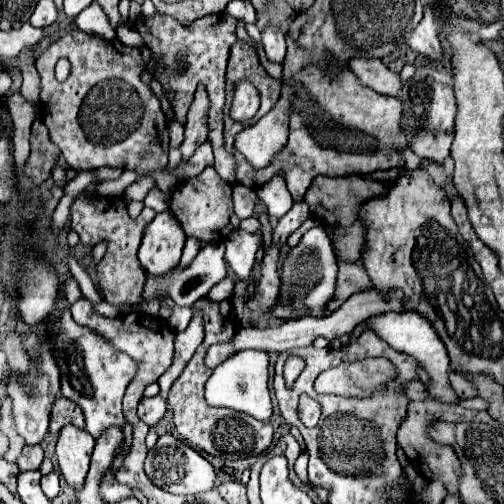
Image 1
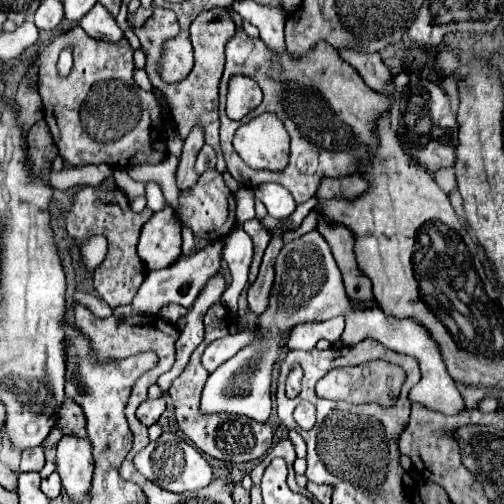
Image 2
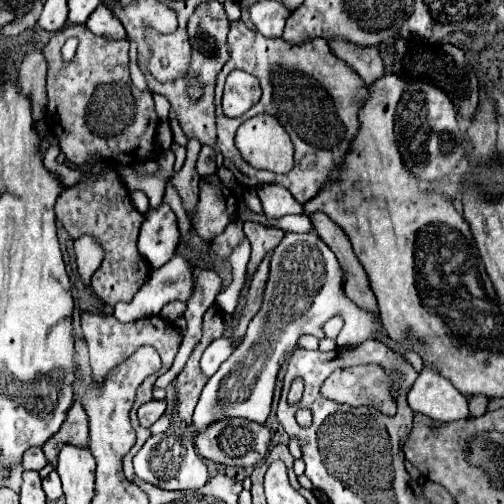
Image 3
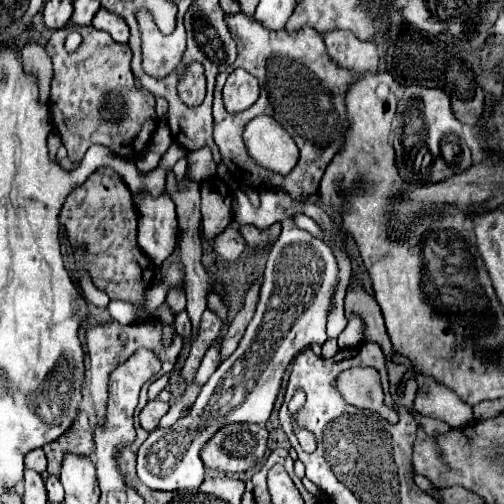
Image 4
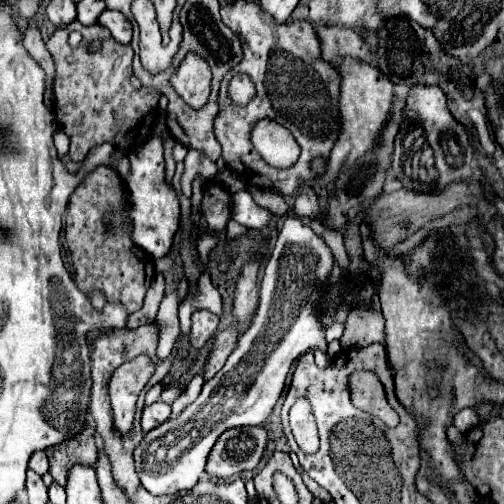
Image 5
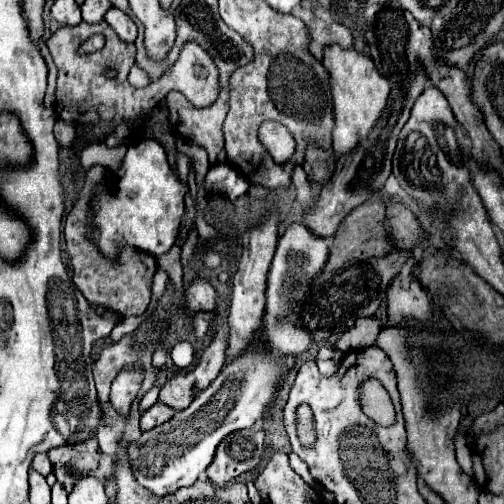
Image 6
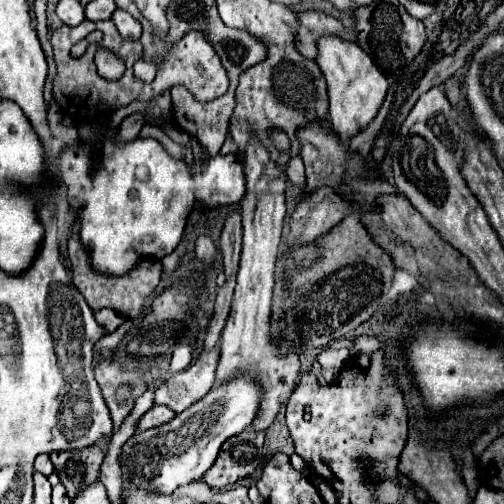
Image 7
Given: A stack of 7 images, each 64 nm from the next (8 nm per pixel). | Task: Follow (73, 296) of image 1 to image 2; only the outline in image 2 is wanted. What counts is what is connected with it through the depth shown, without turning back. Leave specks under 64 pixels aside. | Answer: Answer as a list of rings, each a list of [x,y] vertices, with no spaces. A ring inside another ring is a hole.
[[[80,288],[74,290],[74,302],[86,305],[99,318],[106,318],[113,315],[112,308],[107,303],[105,305],[105,301],[84,292],[84,290],[80,290]]]

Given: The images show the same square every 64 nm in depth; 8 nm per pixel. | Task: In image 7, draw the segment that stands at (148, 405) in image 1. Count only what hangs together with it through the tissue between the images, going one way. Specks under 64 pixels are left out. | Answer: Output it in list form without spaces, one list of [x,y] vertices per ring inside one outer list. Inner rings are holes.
[[[152,406],[152,408],[138,420],[138,430],[148,430],[148,428],[162,426],[164,422],[172,420],[174,416],[176,416],[174,410],[170,410],[168,406]]]

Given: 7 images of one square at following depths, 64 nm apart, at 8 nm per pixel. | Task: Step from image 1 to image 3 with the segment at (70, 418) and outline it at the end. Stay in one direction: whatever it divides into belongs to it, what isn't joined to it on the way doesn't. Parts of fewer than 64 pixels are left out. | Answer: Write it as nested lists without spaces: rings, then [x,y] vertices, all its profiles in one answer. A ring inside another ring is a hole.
[[[78,400],[72,402],[72,406],[66,412],[66,418],[64,418],[64,424],[60,426],[60,430],[52,436],[52,440],[48,440],[42,446],[46,458],[48,458],[48,462],[52,466],[56,466],[58,448],[62,448],[66,442],[78,444],[78,446],[88,444],[88,418],[86,418],[86,412],[84,412],[84,408],[82,408],[82,404]]]

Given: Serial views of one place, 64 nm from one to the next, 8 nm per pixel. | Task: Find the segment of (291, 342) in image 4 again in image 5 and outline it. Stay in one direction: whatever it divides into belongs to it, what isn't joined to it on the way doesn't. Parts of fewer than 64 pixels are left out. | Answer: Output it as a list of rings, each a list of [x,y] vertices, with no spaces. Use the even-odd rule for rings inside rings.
[[[286,216],[264,268],[256,314],[248,330],[240,336],[236,350],[176,420],[160,424],[138,444],[134,452],[136,472],[148,492],[172,494],[194,488],[204,472],[212,444],[224,430],[264,424],[280,398],[292,362],[316,346],[326,346],[318,302],[332,266],[334,258],[330,248],[300,218]]]

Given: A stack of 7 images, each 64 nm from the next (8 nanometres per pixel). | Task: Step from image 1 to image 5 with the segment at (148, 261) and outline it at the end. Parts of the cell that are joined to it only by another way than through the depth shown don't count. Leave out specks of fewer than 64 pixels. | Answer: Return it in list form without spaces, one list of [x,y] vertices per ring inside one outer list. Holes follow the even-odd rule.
[[[152,136],[142,148],[130,154],[130,176],[126,178],[126,188],[130,216],[134,222],[134,244],[146,250],[152,258],[166,256],[172,248],[172,240],[178,230],[180,204],[174,188],[164,182],[164,140],[160,136]]]

